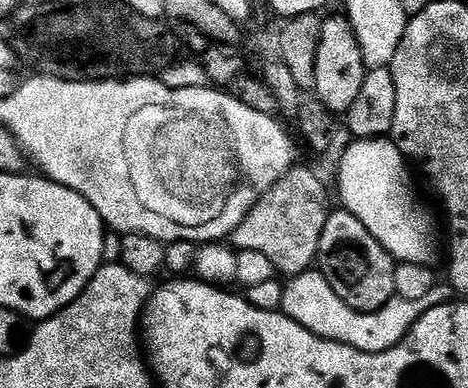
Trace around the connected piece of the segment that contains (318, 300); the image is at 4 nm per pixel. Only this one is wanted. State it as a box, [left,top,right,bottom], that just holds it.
[281,270,452,352]

